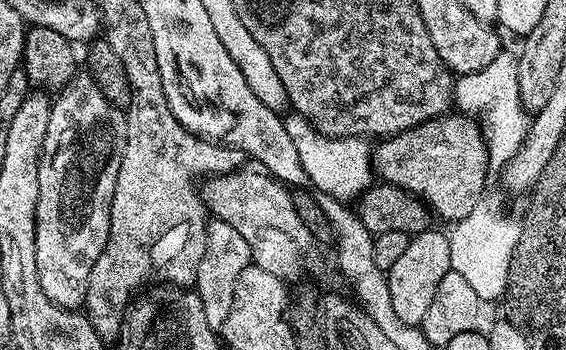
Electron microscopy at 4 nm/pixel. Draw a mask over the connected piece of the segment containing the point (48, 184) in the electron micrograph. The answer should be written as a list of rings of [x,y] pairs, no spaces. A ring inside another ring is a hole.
[[[86,71],[77,72],[68,84],[55,94],[50,111],[50,127],[40,152],[38,167],[38,207],[36,208],[36,234],[34,259],[38,263],[38,283],[50,299],[63,309],[79,310],[84,303],[84,287],[88,272],[108,242],[110,207],[114,199],[114,183],[122,163],[122,151],[128,134],[125,114],[113,107],[98,91],[98,83]]]

